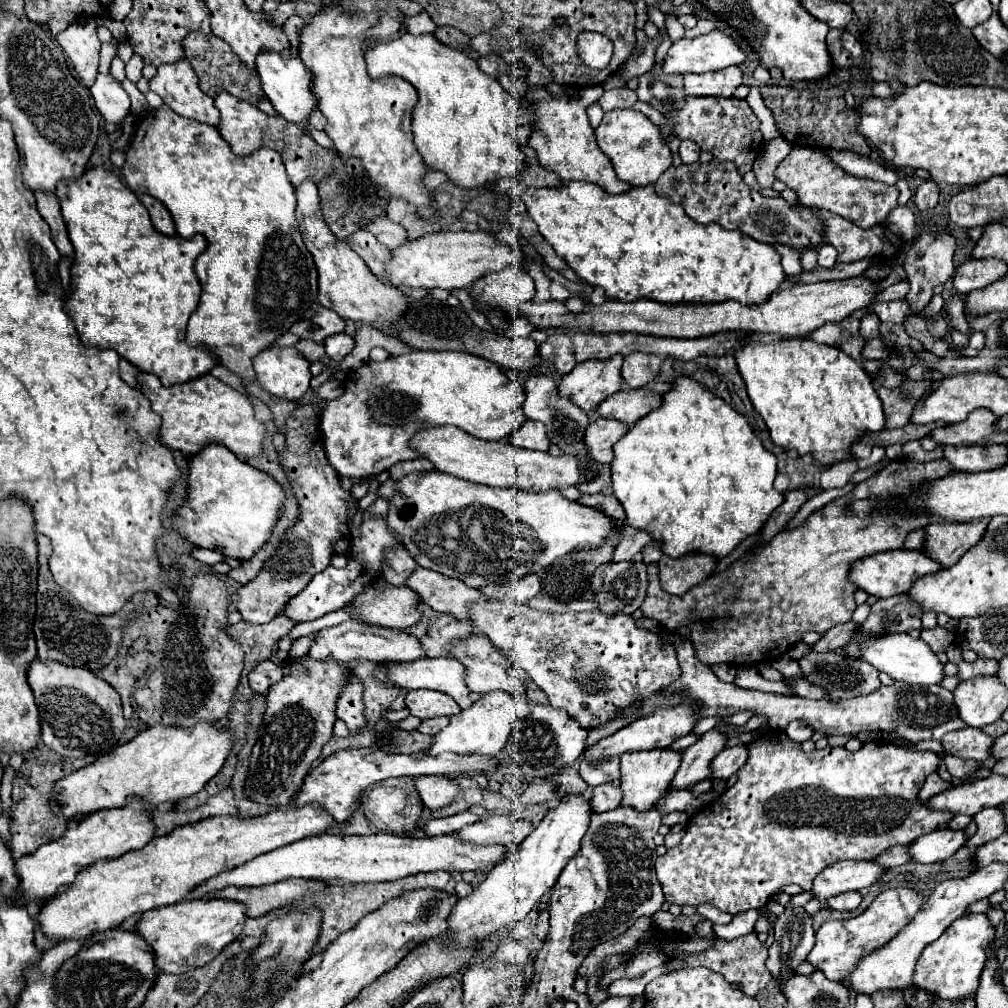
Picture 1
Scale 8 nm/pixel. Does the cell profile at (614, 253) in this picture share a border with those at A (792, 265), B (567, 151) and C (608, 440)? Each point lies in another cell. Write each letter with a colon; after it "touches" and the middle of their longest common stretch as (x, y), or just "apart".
A: touches (780, 259)
B: touches (598, 185)
C: apart

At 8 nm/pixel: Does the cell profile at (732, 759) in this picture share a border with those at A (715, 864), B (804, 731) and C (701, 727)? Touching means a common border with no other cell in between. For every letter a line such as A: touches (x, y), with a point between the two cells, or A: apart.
A: touches (745, 759)
B: apart
C: apart

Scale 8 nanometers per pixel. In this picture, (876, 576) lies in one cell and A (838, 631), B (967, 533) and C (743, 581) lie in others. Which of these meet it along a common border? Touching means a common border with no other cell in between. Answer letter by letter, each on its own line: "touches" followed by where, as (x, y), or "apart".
A: apart
B: touches (931, 558)
C: touches (862, 558)

